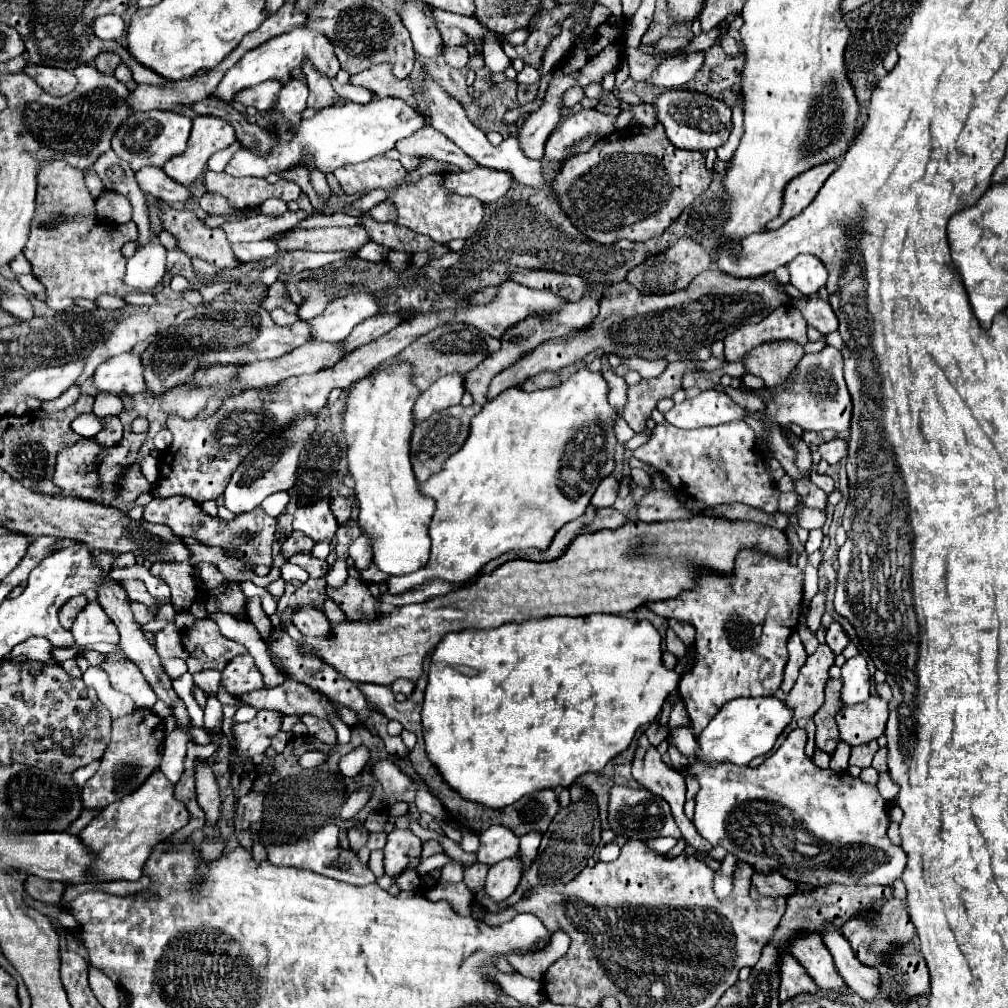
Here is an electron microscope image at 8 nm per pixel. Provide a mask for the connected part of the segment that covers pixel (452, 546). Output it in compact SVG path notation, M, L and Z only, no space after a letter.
M581 369L559 387L533 393L513 387L489 401L481 413L473 417L471 435L461 451L457 451L457 455L445 463L443 471L431 475L419 485L419 491L427 497L433 497L437 503L429 525L429 563L405 577L383 577L383 571L377 571L377 567L371 563L367 569L359 571L361 581L367 585L385 583L387 591L393 595L409 591L409 587L419 587L429 579L467 583L473 581L491 559L501 557L505 551L549 547L553 535L565 523L583 515L599 481L613 473L613 449L617 447L613 421L619 415L607 403L607 391L609 389L601 373Z

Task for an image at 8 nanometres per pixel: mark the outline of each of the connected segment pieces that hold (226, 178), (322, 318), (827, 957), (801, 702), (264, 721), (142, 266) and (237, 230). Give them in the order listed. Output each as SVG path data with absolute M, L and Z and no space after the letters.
M205 173L205 187L211 193L219 193L231 201L235 209L257 209L265 199L279 197L285 203L295 201L301 195L299 185L291 181L267 183L259 177L231 177L227 173Z
M349 293L335 299L325 307L317 319L307 319L313 339L311 341L341 341L345 339L355 325L377 315L379 305L373 295L367 293Z
M807 933L799 935L795 941L791 941L791 955L807 969L807 973L813 977L817 987L821 991L833 991L833 993L847 993L845 981L841 975L837 975L833 957L829 949L825 947L821 935Z
M825 643L819 645L817 651L807 657L805 665L799 671L799 679L795 681L791 693L787 693L785 703L793 709L793 719L789 723L789 729L785 729L783 735L779 737L777 747L781 745L781 741L785 739L785 735L791 729L801 727L801 729L807 731L807 749L805 749L805 753L809 757L813 757L813 749L815 749L813 715L823 705L823 689L825 689L825 683L829 679L827 669L833 663L835 663L835 657L833 657L831 649Z
M259 711L257 717L249 723L233 725L233 739L235 739L235 753L239 761L253 763L255 767L261 765L265 751L271 743L271 737L281 729L281 713L277 711Z
M151 211L151 233L153 239L149 245L137 249L137 253L127 261L125 285L135 291L149 291L157 287L157 283L165 275L165 247L159 243L157 233L161 231L161 219L157 211Z
M299 209L295 213L285 211L283 215L269 217L269 215L255 215L249 219L239 219L239 221L227 221L221 225L225 231L227 239L231 243L237 241L261 241L261 239L271 239L275 233L283 233L293 229L297 223L307 219L307 211Z

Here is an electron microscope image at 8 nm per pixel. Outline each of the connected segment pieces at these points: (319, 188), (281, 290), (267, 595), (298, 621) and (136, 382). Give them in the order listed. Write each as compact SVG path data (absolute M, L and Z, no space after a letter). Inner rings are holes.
M309 169L309 173L311 173L311 183L313 183L315 191L317 191L321 197L329 197L331 191L329 191L329 185L327 185L325 175L323 175L323 173L317 173L317 171L313 171L313 169Z
M281 281L273 283L273 293L267 295L267 299L262 302L261 306L265 307L268 312L273 311L275 308L283 307L286 312L297 314L298 306L287 295L289 295L289 291Z
M251 581L242 582L241 588L242 588L242 585L244 586L249 585L247 584L249 582L250 582L250 591L249 589L247 591L247 588L244 588L243 592L247 597L253 596L254 594L259 594L259 596L262 599L262 606L264 608L264 612L268 617L270 617L272 614L276 612L276 608L277 608L277 604L274 601L274 596L271 595L271 593L266 588L259 587ZM246 593L250 593L250 594L247 595Z
M297 605L291 613L291 621L307 637L327 637L329 635L329 621L325 613L309 605Z
M121 353L101 363L93 375L93 385L99 393L135 395L145 391L143 365L139 355Z

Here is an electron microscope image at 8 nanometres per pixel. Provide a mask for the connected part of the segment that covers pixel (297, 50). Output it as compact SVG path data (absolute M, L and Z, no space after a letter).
M295 27L293 31L283 33L283 35L279 35L279 37L273 37L273 39L269 39L269 41L265 41L261 47L257 47L257 49L245 53L245 55L235 63L235 67L229 69L229 71L223 75L223 79L221 79L221 83L217 85L217 91L213 93L213 97L219 99L219 101L225 101L225 103L233 103L233 97L235 97L239 91L243 91L243 89L247 89L247 87L253 87L253 85L259 85L259 83L263 83L263 81L277 79L277 81L281 81L281 83L287 83L287 81L291 79L291 71L293 71L293 69L299 69L305 59L309 59L309 61L311 61L325 77L329 77L329 79L335 77L337 71L341 69L341 67L339 67L339 61L337 61L337 57L335 57L335 53L333 53L333 45L331 45L321 33L317 33L317 31L313 31L313 29L307 29L307 27Z

